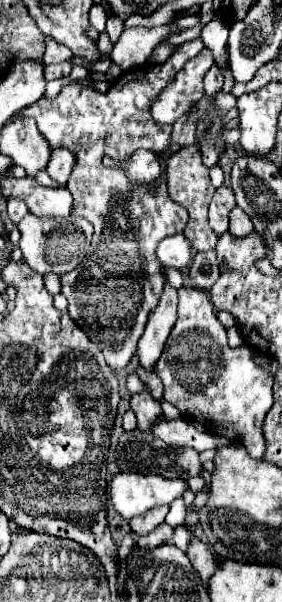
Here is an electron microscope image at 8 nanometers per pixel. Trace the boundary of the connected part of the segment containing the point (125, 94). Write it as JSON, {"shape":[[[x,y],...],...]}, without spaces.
{"shape":[[[200,39],[188,41],[188,43],[180,45],[180,49],[164,65],[152,65],[150,63],[148,67],[138,67],[138,69],[132,69],[128,73],[122,73],[116,79],[116,83],[108,89],[108,93],[98,93],[94,89],[78,87],[76,83],[70,83],[70,85],[62,87],[62,91],[54,99],[42,97],[38,103],[24,107],[22,113],[20,113],[22,117],[34,117],[36,119],[38,131],[46,137],[46,141],[50,143],[52,149],[66,147],[76,155],[76,167],[74,167],[66,187],[74,197],[72,215],[84,217],[94,225],[94,241],[92,243],[94,243],[96,249],[92,249],[92,253],[80,263],[78,269],[60,277],[62,295],[68,299],[68,313],[72,315],[76,325],[94,343],[102,345],[100,351],[104,353],[106,363],[114,371],[124,369],[132,361],[132,357],[136,353],[136,343],[142,337],[148,315],[156,307],[160,293],[166,285],[164,267],[156,257],[156,247],[164,237],[184,231],[184,227],[188,223],[188,211],[168,197],[166,175],[160,175],[158,179],[154,179],[150,183],[142,183],[142,185],[134,187],[122,169],[104,167],[102,159],[104,159],[104,155],[108,155],[116,161],[124,161],[136,149],[150,149],[150,151],[160,155],[170,147],[172,125],[154,123],[154,119],[150,115],[150,107],[156,101],[156,97],[160,95],[160,91],[174,79],[174,75],[180,71],[180,67],[188,59],[196,57],[200,51],[202,51]]]}

